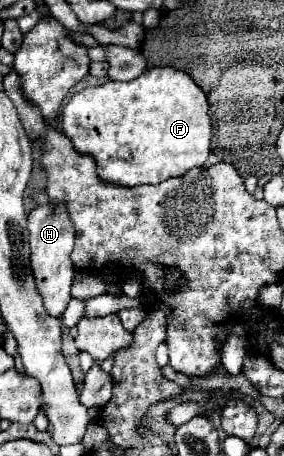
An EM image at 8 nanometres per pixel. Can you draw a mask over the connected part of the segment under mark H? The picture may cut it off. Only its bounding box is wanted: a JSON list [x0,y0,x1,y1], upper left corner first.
[29,204,73,316]

